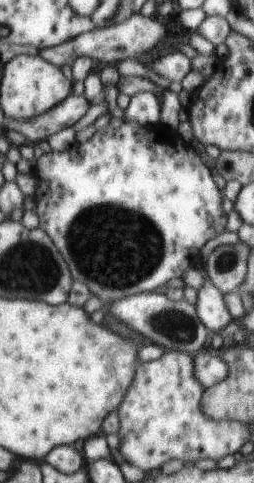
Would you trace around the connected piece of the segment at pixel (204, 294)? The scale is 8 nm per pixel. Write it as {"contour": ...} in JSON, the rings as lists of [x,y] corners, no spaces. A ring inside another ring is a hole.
{"contour":[[[200,257],[197,269],[204,275],[201,287],[196,291],[194,308],[198,320],[207,331],[216,333],[231,321],[230,314],[222,301],[223,294],[210,282],[206,275],[207,260]]]}

